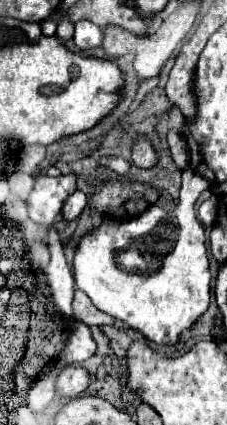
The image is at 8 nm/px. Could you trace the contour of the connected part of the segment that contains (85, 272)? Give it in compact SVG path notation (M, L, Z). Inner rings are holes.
M191 169L182 171L179 202L172 214L161 207L153 205L131 221L113 221L103 217L101 227L83 237L73 263L73 275L77 287L87 293L93 305L111 315L113 319L125 323L125 327L139 331L145 339L157 345L177 345L183 331L191 329L191 325L207 311L209 307L209 289L211 289L211 273L209 259L205 249L205 231L197 221L193 205L203 189L211 183L197 175ZM165 222L174 225L177 239L173 243L173 251L163 259L163 265L153 275L135 275L125 273L115 267L115 251L127 249L127 245L135 239L159 233Z

